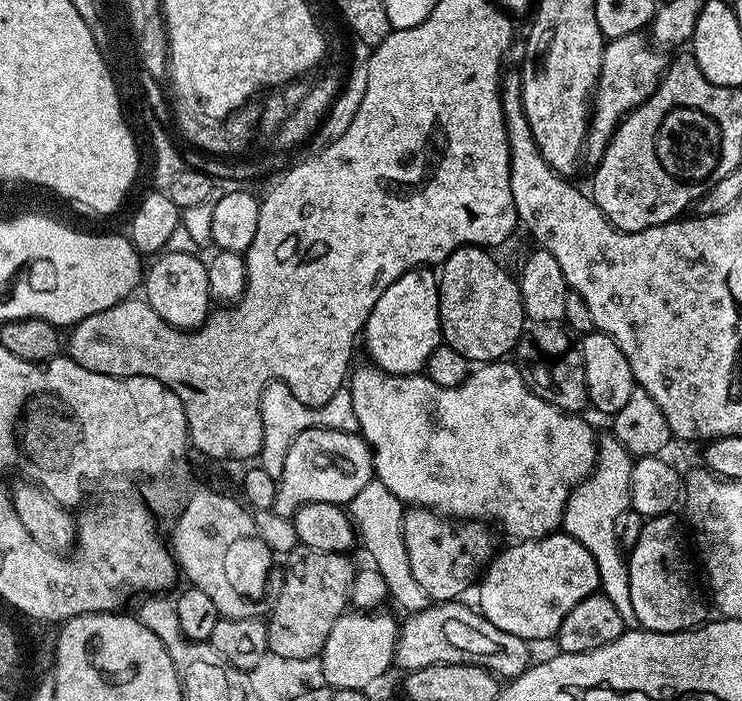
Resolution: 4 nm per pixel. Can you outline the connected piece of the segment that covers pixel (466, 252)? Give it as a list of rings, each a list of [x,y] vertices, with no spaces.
[[[464,245],[448,255],[438,272],[441,339],[478,366],[511,355],[526,327],[519,281],[488,252],[491,251],[479,245]]]

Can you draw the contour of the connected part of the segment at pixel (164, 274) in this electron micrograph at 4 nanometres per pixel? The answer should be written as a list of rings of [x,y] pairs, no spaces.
[[[165,251],[157,255],[152,265],[147,265],[142,276],[142,296],[148,305],[170,326],[191,330],[200,327],[210,315],[208,303],[214,297],[208,281],[208,265],[188,252]]]

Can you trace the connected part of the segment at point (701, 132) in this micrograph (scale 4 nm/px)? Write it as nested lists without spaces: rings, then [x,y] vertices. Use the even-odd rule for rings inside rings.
[[[677,105],[661,117],[656,148],[659,161],[668,174],[700,186],[704,178],[717,180],[720,163],[724,161],[724,130],[709,114]]]

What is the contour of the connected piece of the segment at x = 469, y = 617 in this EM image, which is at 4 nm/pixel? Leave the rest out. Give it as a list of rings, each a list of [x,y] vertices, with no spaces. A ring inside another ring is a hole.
[[[432,602],[421,612],[414,612],[403,617],[400,633],[396,639],[395,667],[404,668],[405,673],[422,670],[422,666],[438,666],[439,664],[473,664],[482,666],[497,678],[515,678],[521,676],[533,663],[534,657],[529,641],[518,638],[518,634],[506,634],[506,630],[498,630],[494,622],[490,622],[475,607],[467,608],[464,602]]]

